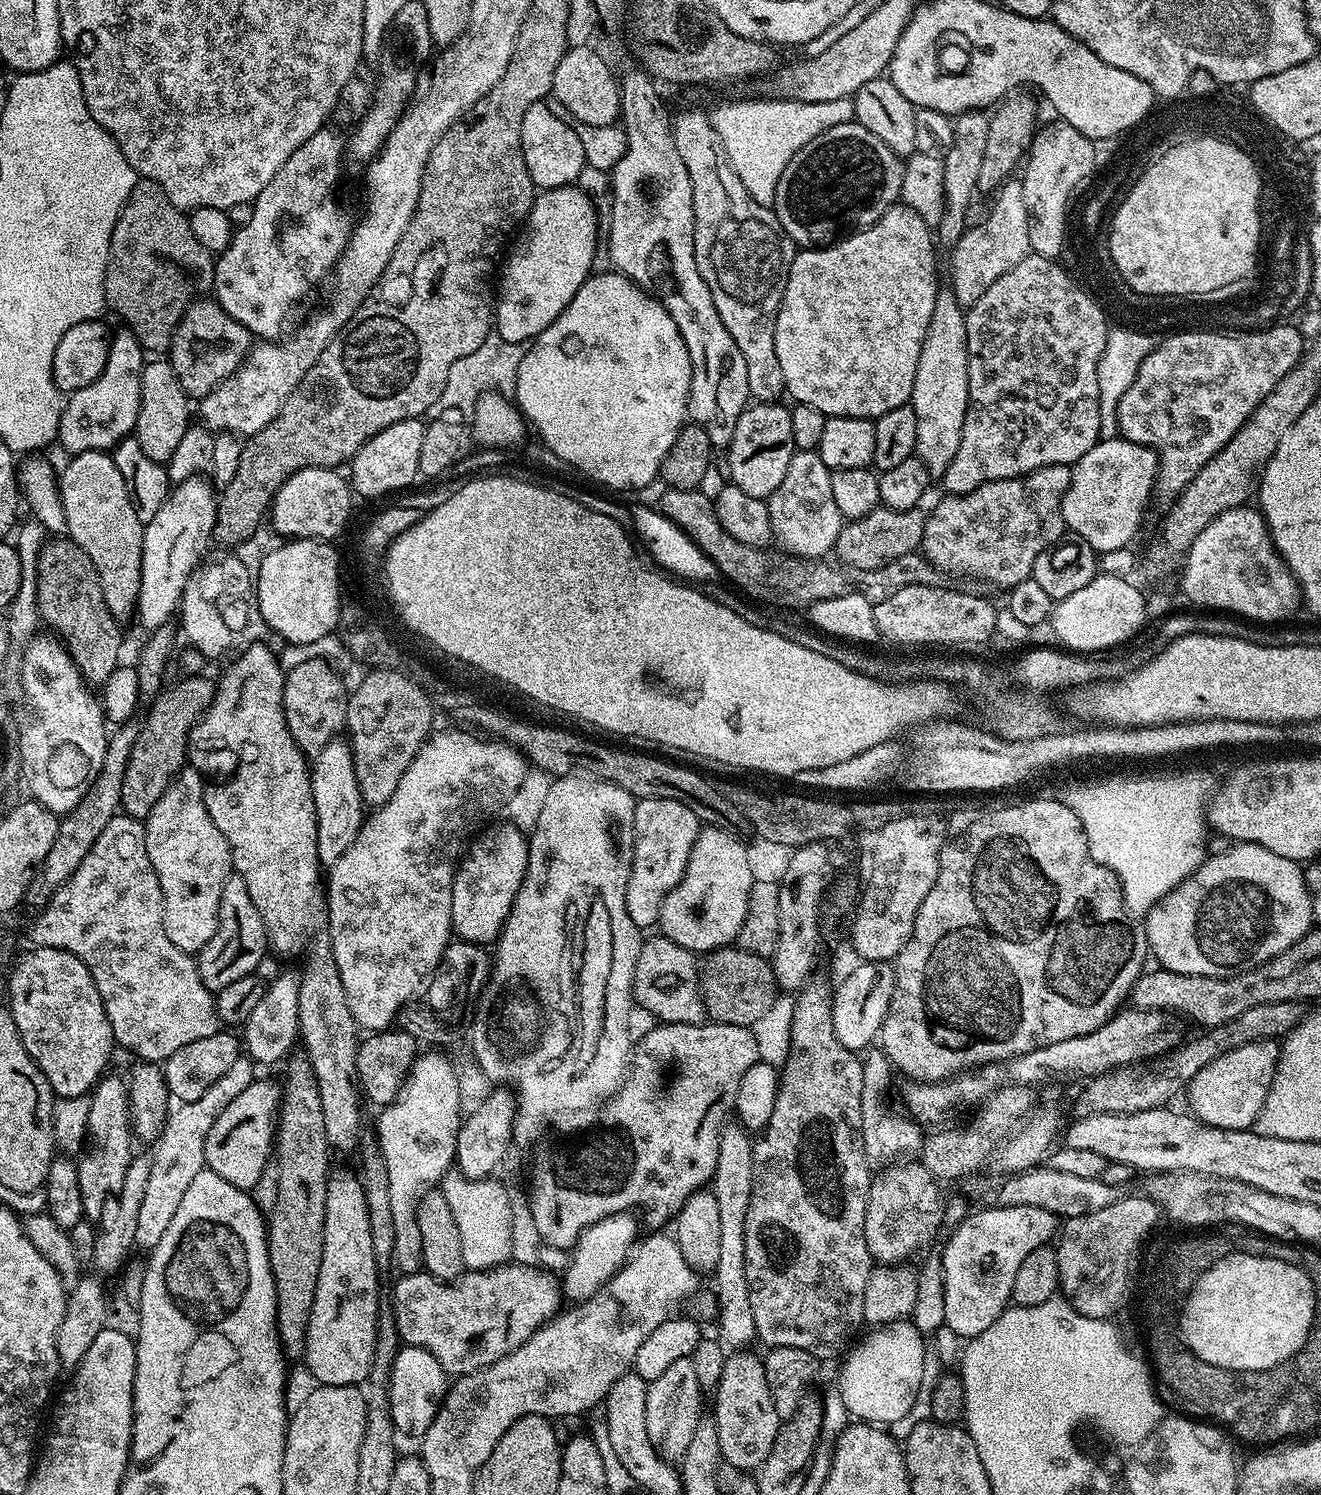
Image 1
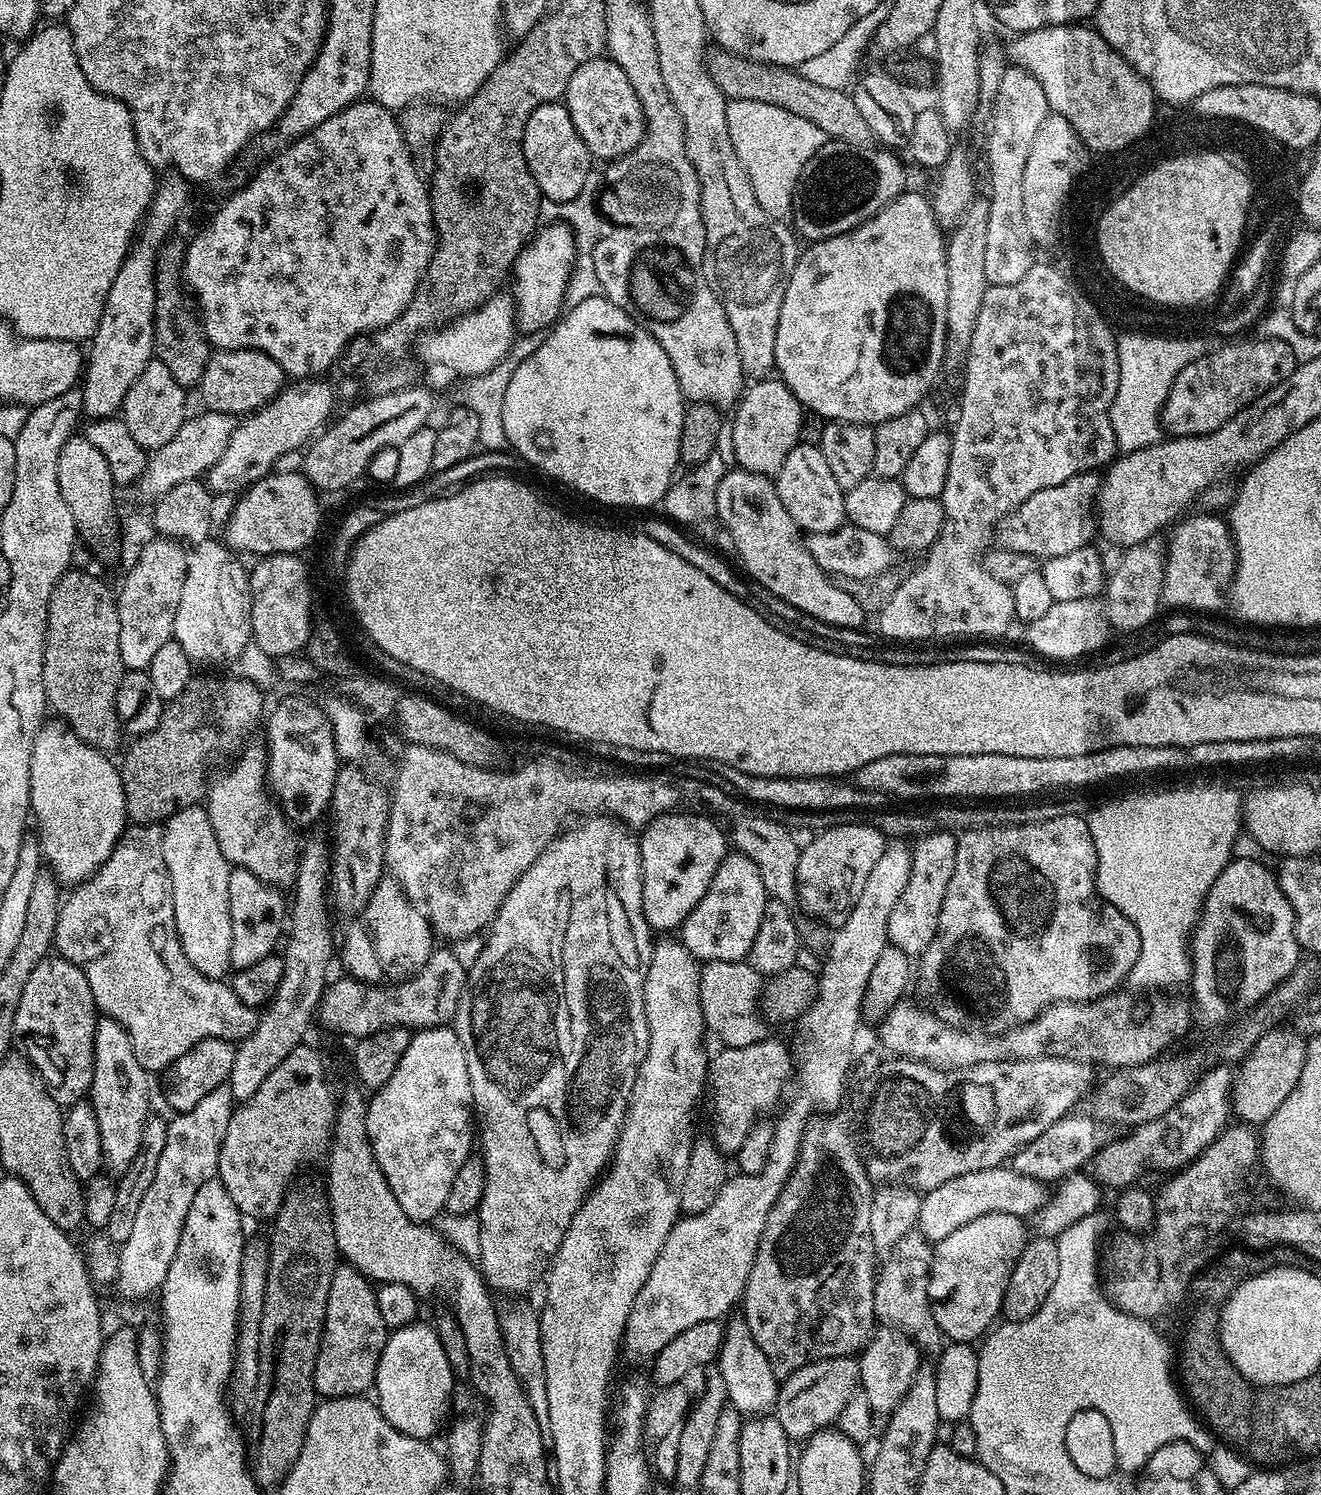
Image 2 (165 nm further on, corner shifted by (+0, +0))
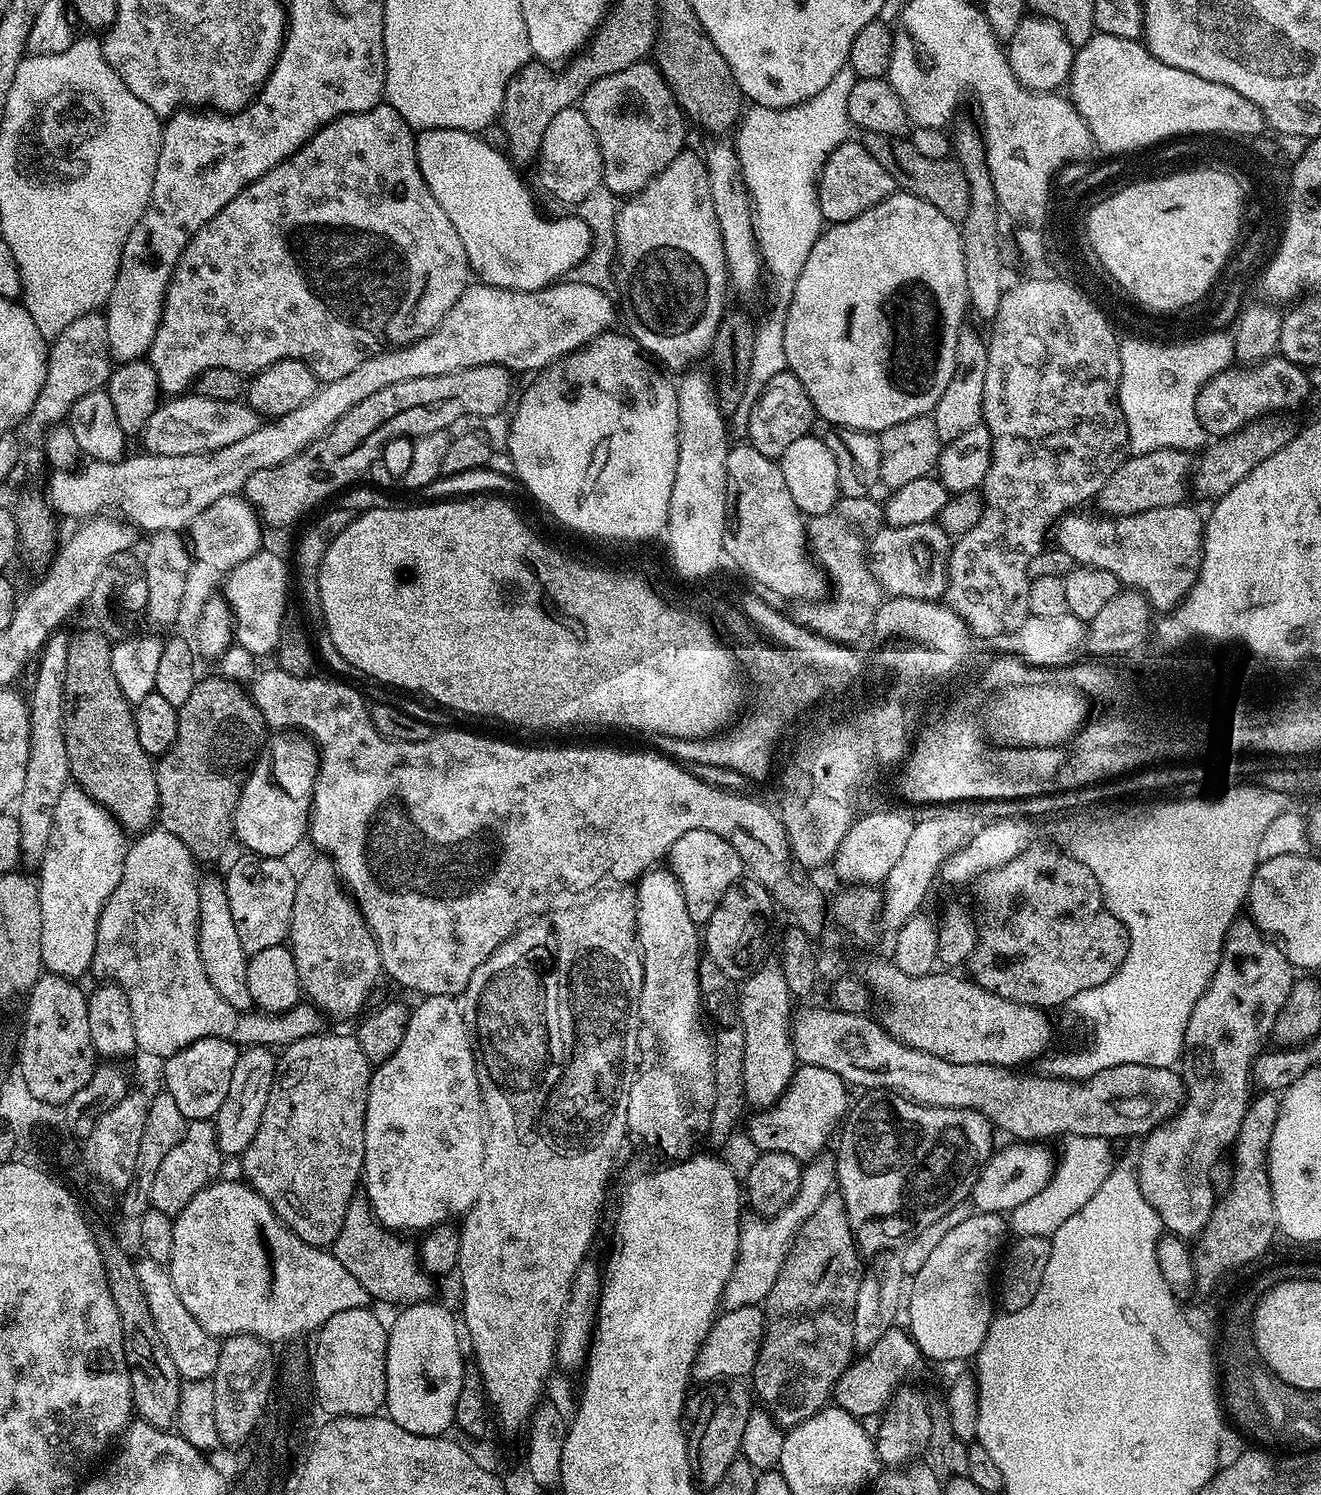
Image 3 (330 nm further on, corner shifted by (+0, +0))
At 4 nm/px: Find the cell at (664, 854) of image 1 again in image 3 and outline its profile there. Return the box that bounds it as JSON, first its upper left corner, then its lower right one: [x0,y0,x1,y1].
[666,830,746,926]

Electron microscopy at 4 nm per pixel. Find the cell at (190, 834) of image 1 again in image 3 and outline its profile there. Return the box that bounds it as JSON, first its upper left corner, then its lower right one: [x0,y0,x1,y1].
[198,879,253,1012]

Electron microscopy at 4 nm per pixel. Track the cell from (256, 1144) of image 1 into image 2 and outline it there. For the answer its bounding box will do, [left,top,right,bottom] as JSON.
[216,1046,338,1221]

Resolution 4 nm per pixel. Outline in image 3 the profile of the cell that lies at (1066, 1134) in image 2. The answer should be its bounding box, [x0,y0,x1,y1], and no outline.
[970,1142,1055,1214]

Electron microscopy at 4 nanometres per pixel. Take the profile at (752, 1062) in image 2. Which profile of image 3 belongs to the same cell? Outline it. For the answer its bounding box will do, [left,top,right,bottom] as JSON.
[747,1064,850,1162]

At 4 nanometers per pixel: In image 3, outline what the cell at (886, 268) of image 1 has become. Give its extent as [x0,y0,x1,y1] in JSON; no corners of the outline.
[782,190,968,434]

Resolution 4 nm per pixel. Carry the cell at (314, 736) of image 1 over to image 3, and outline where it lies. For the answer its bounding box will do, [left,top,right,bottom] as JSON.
[232,730,320,857]

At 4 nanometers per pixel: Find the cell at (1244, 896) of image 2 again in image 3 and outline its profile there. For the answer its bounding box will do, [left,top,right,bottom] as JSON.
[1134,919,1293,1242]

